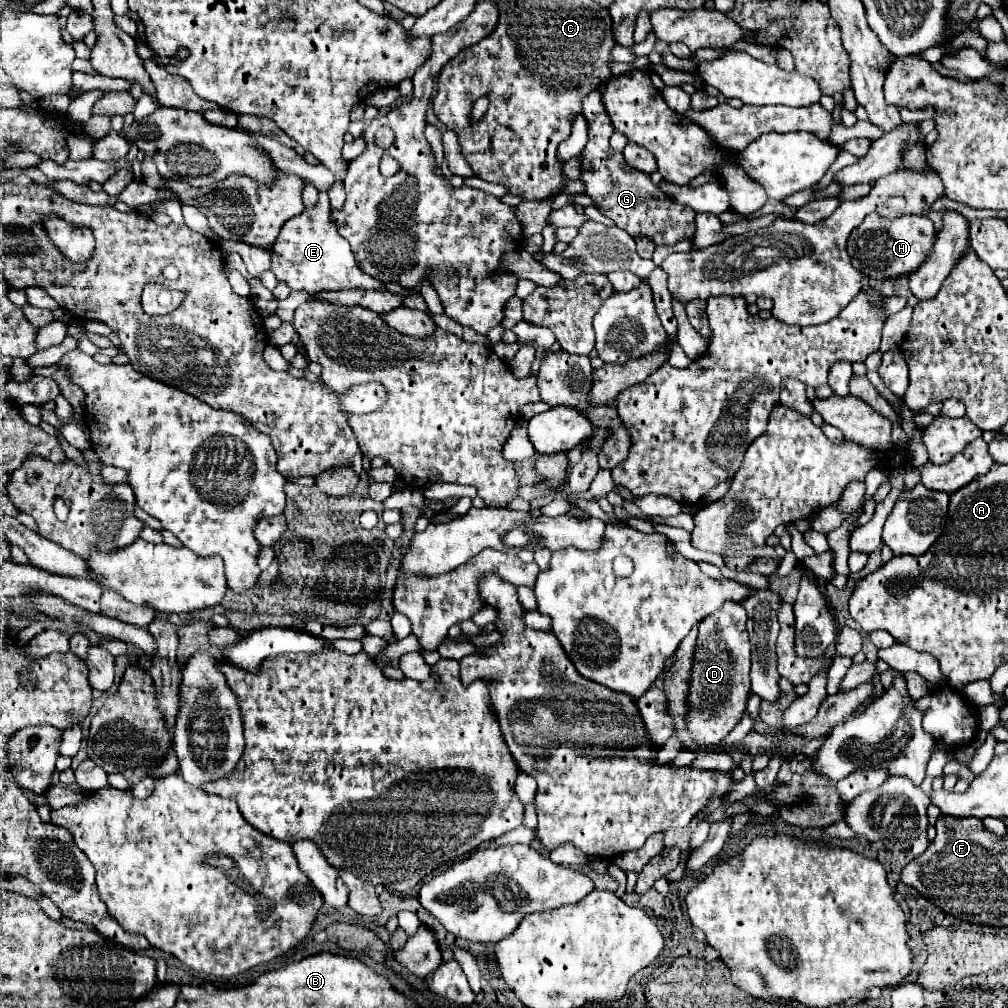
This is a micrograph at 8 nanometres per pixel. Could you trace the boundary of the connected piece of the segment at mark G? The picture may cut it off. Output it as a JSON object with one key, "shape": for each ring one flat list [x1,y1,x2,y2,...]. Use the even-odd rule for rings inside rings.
{"shape":[[595,89,591,95,583,99,583,115,589,123,589,143,585,147,583,155,583,173,581,179,585,181,587,195,595,199,599,211,613,219,619,229,625,229,631,237,643,235,649,237,655,245,673,245,681,239,691,239,695,233,695,211,691,207,675,203,671,197,667,197,647,173,629,169,623,153,617,153,609,145,609,137,613,135,615,127,603,111,601,91]]}

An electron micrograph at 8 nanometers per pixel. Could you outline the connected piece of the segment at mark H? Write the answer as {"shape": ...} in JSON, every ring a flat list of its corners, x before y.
{"shape":[[879,215,865,217,859,227,853,229,847,241,847,251,851,263,865,277,885,281,909,275,921,267,921,263,931,255,937,239,935,225,925,215,901,215,895,219,879,219]]}

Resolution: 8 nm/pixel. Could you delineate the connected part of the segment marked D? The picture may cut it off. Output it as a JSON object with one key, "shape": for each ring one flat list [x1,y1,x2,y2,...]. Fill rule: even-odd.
{"shape":[[723,603,721,609,707,615,699,623,699,635,693,653,689,677,689,711,685,713,685,727,691,731,699,747,717,745,743,719,749,699,749,667,751,645,745,629,747,613,741,603]]}

